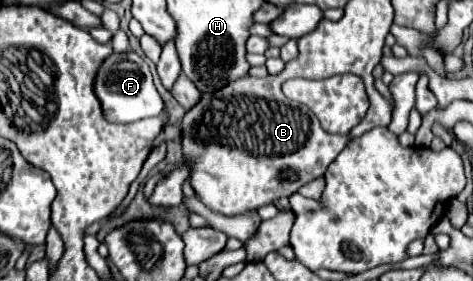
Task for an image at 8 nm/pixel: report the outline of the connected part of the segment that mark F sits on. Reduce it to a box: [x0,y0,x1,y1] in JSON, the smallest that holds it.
[95,51,163,123]

